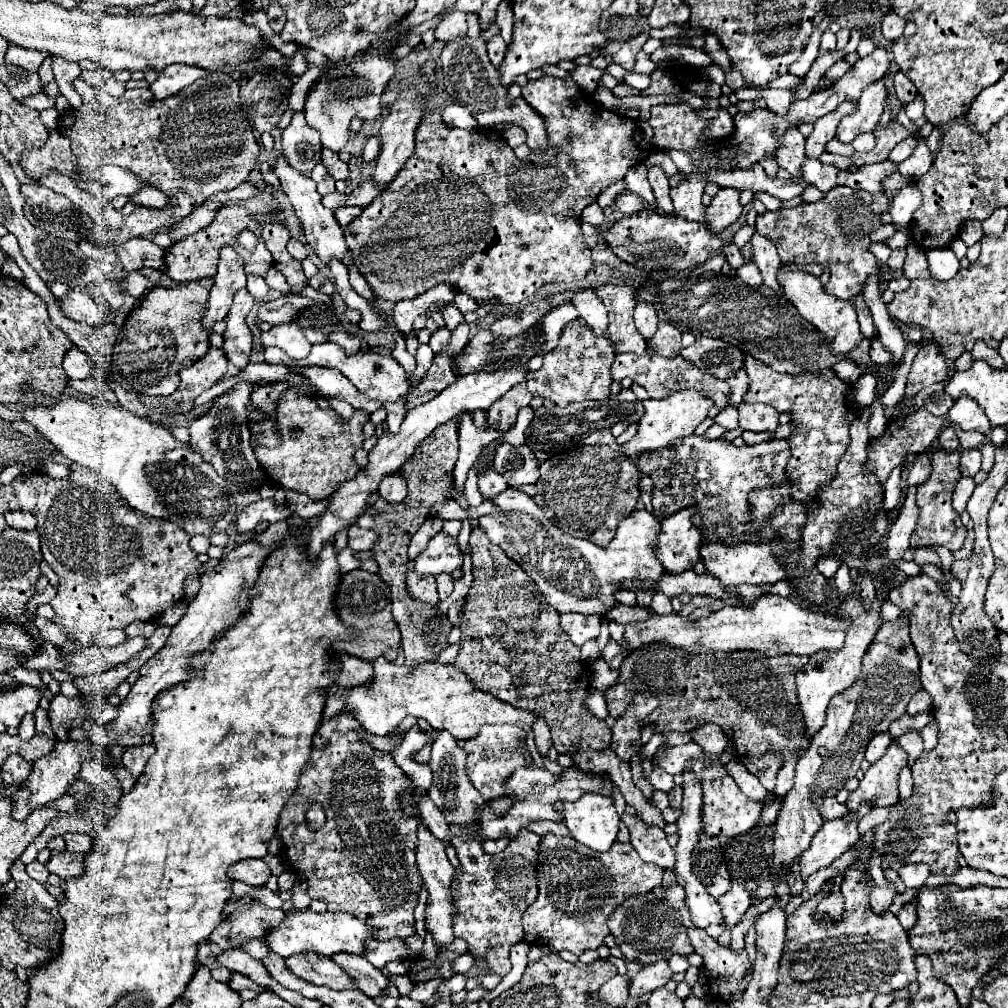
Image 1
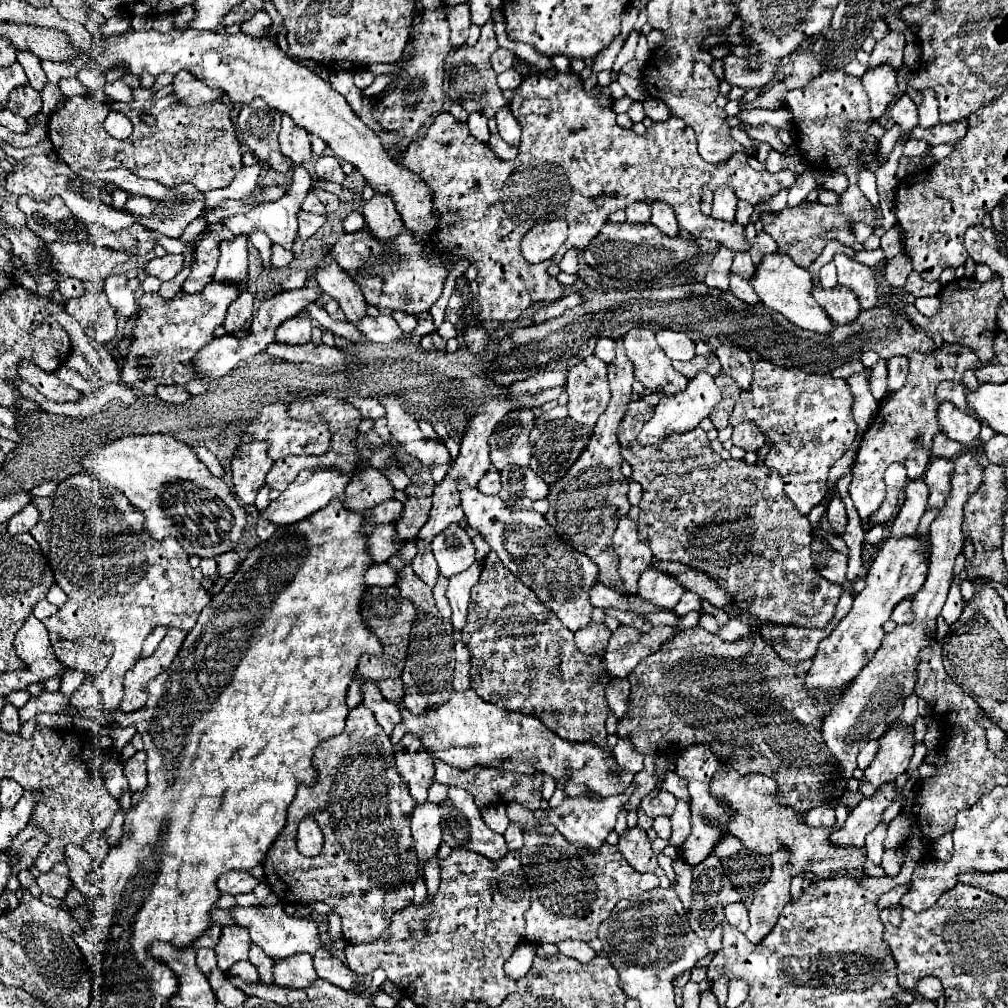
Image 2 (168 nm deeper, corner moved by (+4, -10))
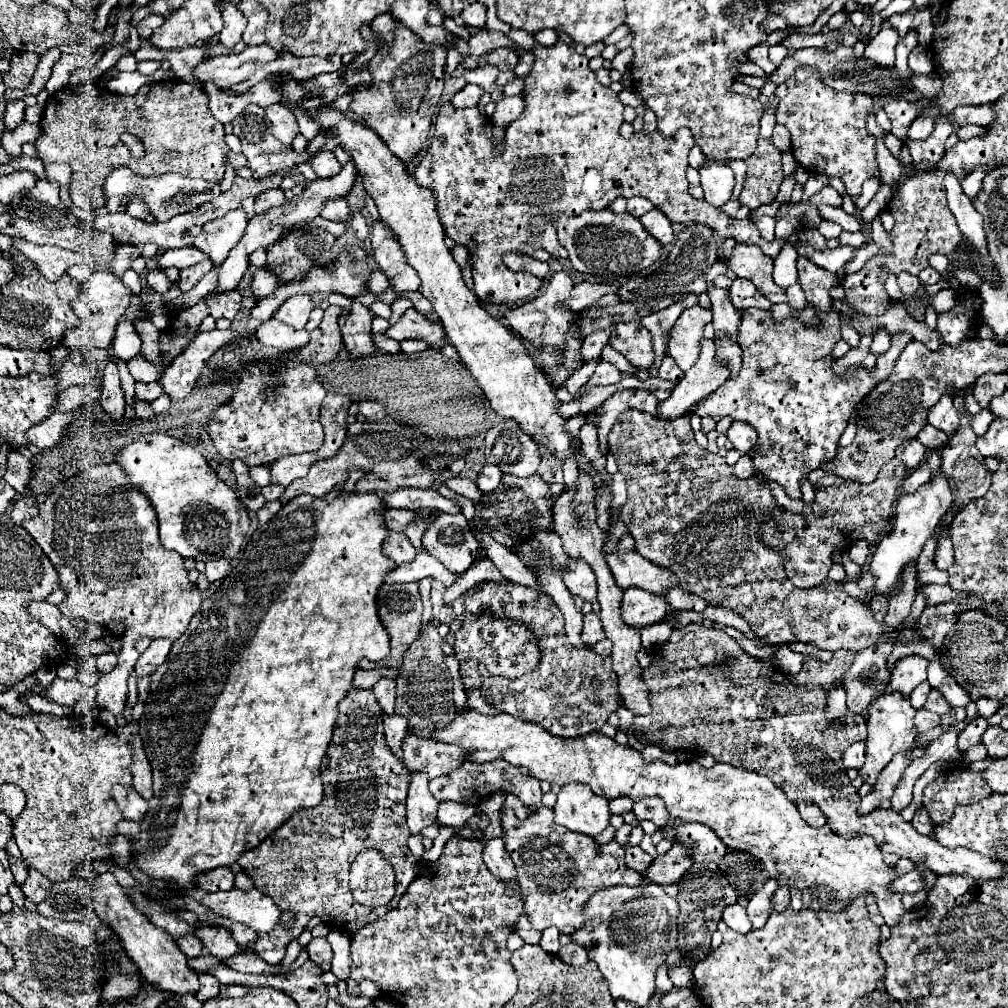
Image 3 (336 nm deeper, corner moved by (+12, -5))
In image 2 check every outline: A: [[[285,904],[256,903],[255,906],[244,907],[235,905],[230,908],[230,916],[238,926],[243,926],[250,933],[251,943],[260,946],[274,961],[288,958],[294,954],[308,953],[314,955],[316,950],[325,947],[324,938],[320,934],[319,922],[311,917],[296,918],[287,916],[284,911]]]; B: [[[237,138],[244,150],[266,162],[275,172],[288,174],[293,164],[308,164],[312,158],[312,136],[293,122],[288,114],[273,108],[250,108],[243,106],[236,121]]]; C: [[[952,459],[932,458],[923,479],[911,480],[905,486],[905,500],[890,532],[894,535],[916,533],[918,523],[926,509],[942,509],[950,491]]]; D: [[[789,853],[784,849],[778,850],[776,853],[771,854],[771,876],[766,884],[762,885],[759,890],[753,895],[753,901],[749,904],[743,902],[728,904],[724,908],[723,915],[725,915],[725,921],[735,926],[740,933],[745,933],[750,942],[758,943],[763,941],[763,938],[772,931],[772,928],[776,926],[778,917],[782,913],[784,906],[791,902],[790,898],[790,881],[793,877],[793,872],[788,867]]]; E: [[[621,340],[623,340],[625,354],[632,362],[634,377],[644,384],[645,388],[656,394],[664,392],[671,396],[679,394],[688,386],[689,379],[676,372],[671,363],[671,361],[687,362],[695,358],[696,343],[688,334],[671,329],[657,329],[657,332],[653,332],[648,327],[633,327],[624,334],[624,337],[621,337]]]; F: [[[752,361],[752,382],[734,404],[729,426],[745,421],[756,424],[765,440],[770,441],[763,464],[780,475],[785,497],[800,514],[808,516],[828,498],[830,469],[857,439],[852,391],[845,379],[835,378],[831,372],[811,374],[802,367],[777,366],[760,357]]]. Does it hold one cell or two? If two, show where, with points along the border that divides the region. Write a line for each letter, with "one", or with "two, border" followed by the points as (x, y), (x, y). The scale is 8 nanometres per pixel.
A: one
B: two, border (281, 113), (280, 129), (277, 135), (279, 149), (293, 163)
C: two, border (923, 479), (928, 489), (927, 508)
D: two, border (747, 904), (748, 927), (746, 932)
E: two, border (655, 332), (654, 335), (657, 343), (670, 361)
F: one

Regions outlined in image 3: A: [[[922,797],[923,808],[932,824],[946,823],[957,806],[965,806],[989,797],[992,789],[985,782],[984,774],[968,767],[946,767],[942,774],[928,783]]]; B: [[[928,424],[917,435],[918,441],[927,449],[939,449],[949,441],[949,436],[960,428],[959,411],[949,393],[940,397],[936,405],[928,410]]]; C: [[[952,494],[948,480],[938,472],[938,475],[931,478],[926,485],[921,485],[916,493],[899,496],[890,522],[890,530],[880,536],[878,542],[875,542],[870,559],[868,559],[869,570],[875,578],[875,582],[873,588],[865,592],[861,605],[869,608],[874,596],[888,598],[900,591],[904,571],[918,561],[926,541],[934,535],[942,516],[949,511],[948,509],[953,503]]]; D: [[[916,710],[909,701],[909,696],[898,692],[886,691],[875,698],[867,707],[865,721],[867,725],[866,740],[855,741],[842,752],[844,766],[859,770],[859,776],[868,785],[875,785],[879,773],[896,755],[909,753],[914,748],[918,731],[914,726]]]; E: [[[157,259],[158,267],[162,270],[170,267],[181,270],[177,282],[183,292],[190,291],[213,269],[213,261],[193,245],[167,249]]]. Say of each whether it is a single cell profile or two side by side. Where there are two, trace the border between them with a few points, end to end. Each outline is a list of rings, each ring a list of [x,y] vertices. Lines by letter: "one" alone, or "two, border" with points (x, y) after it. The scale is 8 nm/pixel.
A: one
B: two, border (928, 424), (931, 423), (949, 435)
C: one
D: two, border (865, 740), (864, 761), (858, 769)
E: two, border (207, 259), (199, 260), (180, 269)

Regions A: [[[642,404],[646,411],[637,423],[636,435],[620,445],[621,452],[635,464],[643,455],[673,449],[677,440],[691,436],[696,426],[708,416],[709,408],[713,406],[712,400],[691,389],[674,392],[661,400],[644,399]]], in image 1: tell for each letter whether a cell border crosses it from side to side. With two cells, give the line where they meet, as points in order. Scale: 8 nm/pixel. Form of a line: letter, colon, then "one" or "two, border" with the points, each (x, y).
A: one

